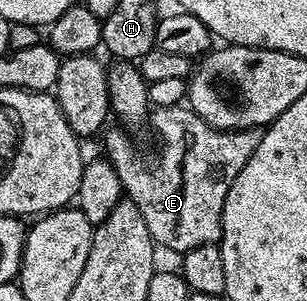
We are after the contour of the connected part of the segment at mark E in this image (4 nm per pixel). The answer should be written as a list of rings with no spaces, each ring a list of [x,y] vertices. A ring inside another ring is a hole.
[[[184,104],[155,107],[151,122],[160,141],[160,151],[152,159],[140,154],[126,131],[111,128],[102,134],[103,157],[118,172],[124,194],[138,204],[138,212],[142,212],[157,247],[183,252],[207,242],[219,243],[226,192],[230,192],[230,184],[234,184],[246,160],[254,156],[261,131],[215,130]]]

